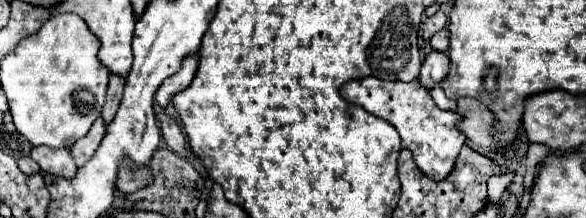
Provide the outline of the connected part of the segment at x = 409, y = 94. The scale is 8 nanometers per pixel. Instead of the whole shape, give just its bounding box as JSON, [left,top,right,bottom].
[340,78,466,180]

